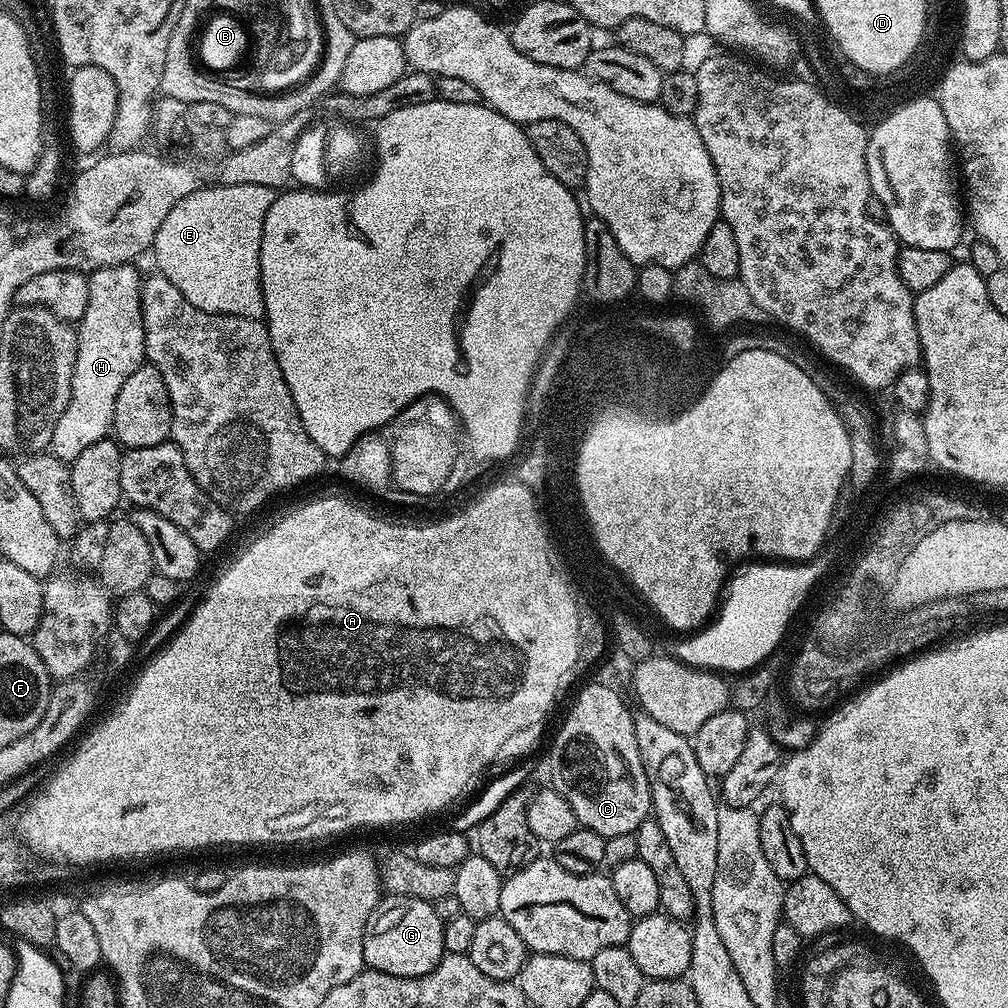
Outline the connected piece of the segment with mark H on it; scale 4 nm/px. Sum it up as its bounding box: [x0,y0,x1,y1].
[47,264,145,465]

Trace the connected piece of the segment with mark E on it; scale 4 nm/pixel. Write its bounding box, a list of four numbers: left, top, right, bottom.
[154,184,277,320]

